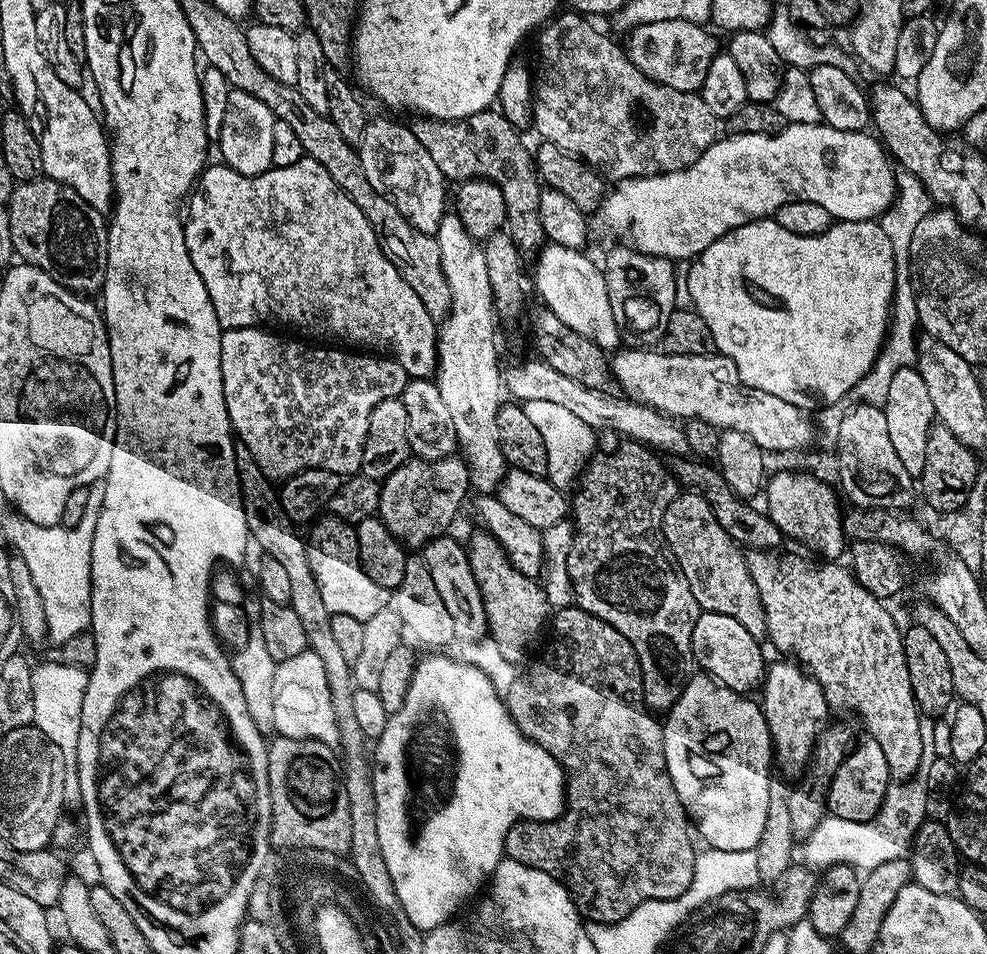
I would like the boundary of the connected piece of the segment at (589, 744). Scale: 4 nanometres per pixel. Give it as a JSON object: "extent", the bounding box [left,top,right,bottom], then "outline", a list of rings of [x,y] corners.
{"extent":[504,606,698,924],"outline":[[[575,606],[557,607],[550,616],[550,632],[552,628],[552,645],[544,652],[544,657],[537,664],[532,664],[528,672],[521,671],[516,681],[510,688],[506,697],[508,712],[512,721],[522,730],[522,734],[533,740],[542,750],[549,752],[554,759],[560,761],[566,773],[566,808],[561,817],[553,821],[517,821],[507,831],[504,843],[505,855],[514,861],[522,862],[523,865],[532,869],[542,870],[550,874],[556,881],[562,882],[563,886],[571,894],[576,908],[581,917],[592,924],[616,924],[630,910],[634,910],[642,902],[647,900],[676,900],[686,890],[690,890],[690,882],[694,882],[694,862],[698,855],[697,849],[692,849],[692,840],[688,837],[690,821],[685,812],[682,802],[678,798],[678,790],[674,790],[674,782],[670,782],[670,774],[666,766],[666,754],[664,753],[664,729],[661,721],[655,720],[653,713],[644,702],[644,683],[640,673],[640,660],[634,654],[634,646],[614,630],[602,618],[594,618],[586,610]]]}

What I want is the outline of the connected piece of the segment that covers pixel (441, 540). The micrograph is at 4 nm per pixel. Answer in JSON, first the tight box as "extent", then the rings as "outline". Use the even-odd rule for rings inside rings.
{"extent":[422,534,488,645],"outline":[[[452,534],[437,536],[423,545],[422,555],[426,562],[426,570],[434,578],[434,587],[438,590],[450,618],[454,622],[454,634],[461,645],[475,644],[488,636],[488,619],[486,606],[482,602],[482,594],[472,567],[468,561],[468,550],[463,543],[452,537]]]}

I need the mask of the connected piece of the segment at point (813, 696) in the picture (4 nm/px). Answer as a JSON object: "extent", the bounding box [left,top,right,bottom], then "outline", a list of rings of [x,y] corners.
{"extent":[762,658,830,777],"outline":[[[780,658],[777,664],[769,663],[762,681],[764,700],[762,707],[768,733],[772,739],[772,755],[785,777],[803,775],[815,748],[816,739],[830,720],[830,709],[822,694],[822,686],[809,676],[799,664]]]}

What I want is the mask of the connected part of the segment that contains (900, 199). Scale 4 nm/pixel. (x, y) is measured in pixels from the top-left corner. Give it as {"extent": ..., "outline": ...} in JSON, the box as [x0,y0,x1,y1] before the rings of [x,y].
{"extent":[853,168,934,407],"outline":[[[901,168],[897,169],[894,175],[896,178],[896,197],[879,221],[886,233],[886,238],[890,238],[890,246],[894,252],[895,260],[895,290],[892,292],[890,332],[888,336],[885,335],[874,366],[867,375],[861,376],[853,388],[855,395],[862,394],[860,398],[863,403],[876,407],[883,407],[890,392],[890,383],[894,374],[900,368],[913,367],[916,363],[917,337],[920,327],[917,318],[917,302],[914,298],[912,267],[910,266],[910,243],[914,236],[915,227],[922,222],[924,216],[934,206],[929,198],[929,192],[922,186],[920,178],[914,177],[914,174]]]}

